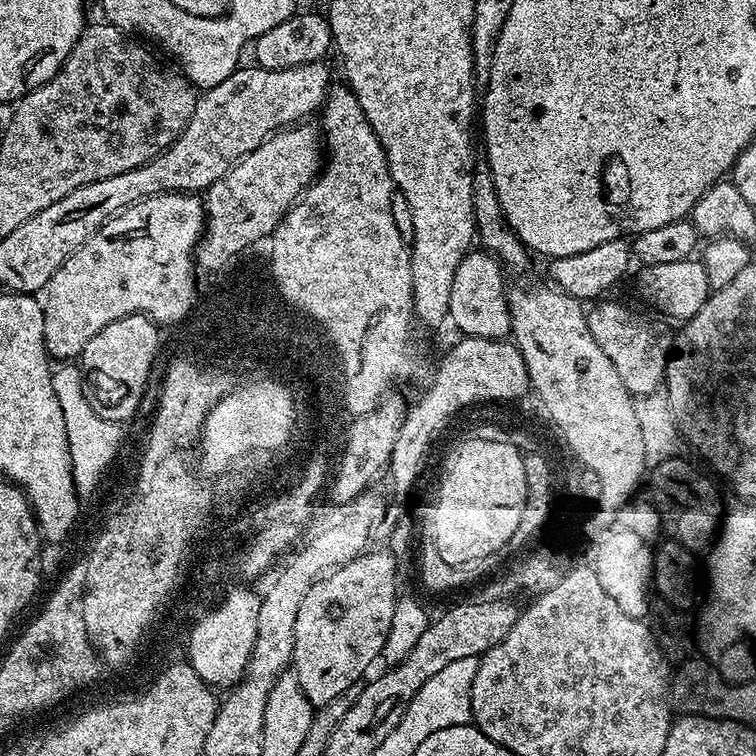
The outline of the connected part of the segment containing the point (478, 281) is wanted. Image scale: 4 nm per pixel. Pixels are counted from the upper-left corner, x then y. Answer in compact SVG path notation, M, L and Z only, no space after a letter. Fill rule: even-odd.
M470 250L462 262L458 262L458 270L454 270L454 282L450 282L447 319L450 324L452 320L460 334L491 340L509 335L508 297L504 288L503 270L501 261L483 250Z

